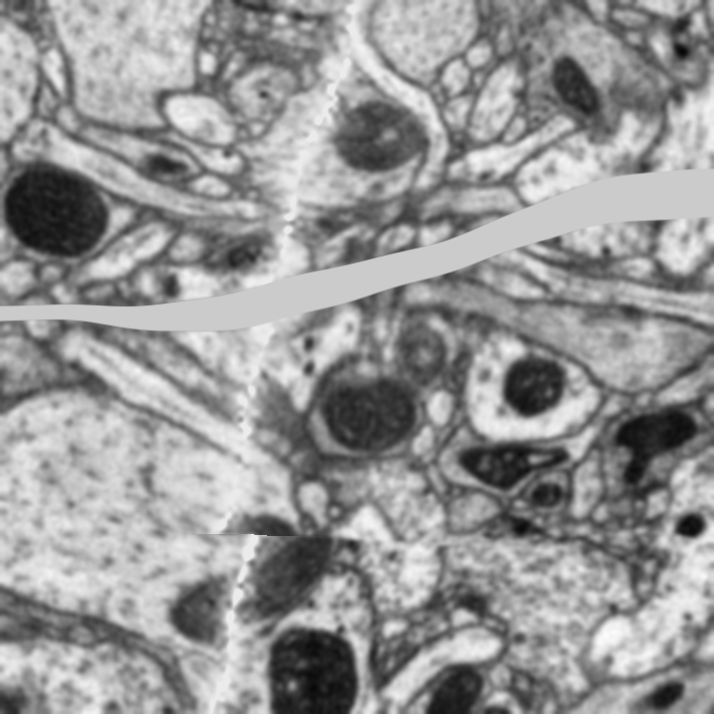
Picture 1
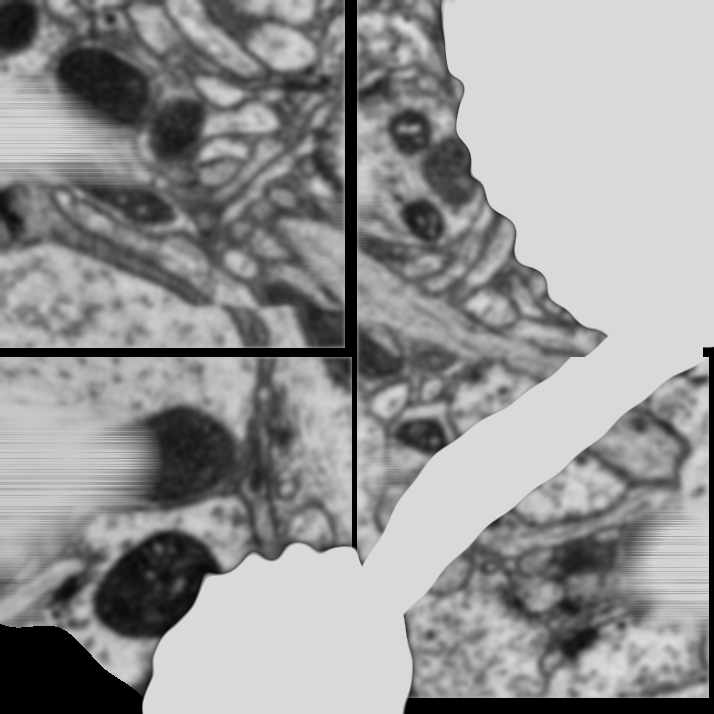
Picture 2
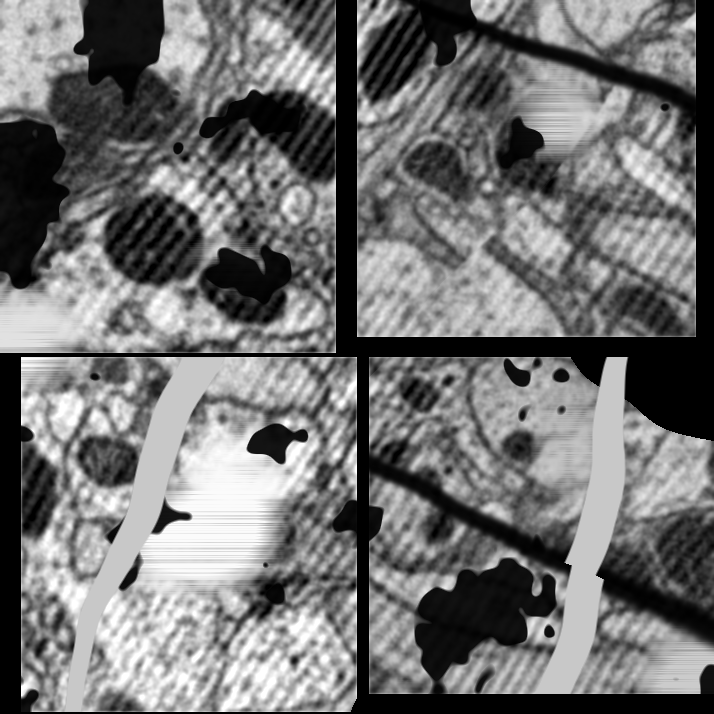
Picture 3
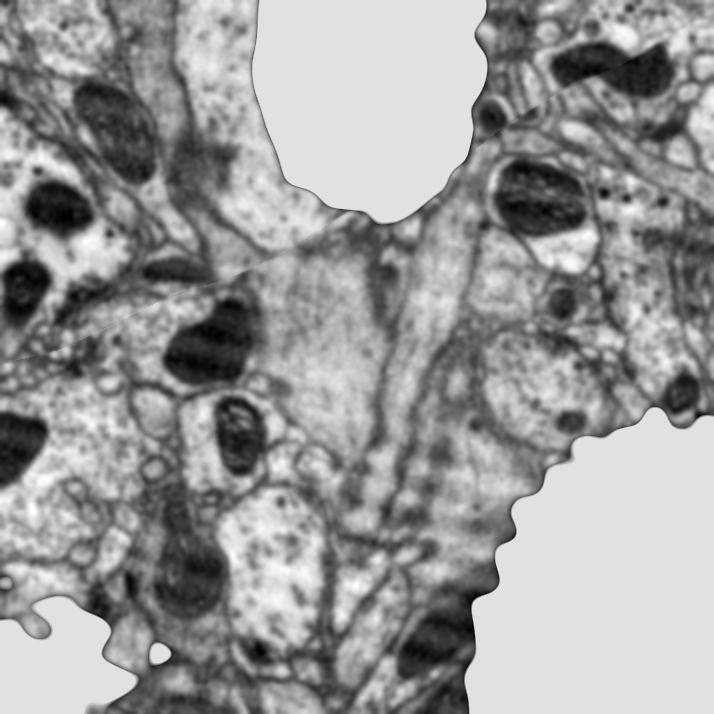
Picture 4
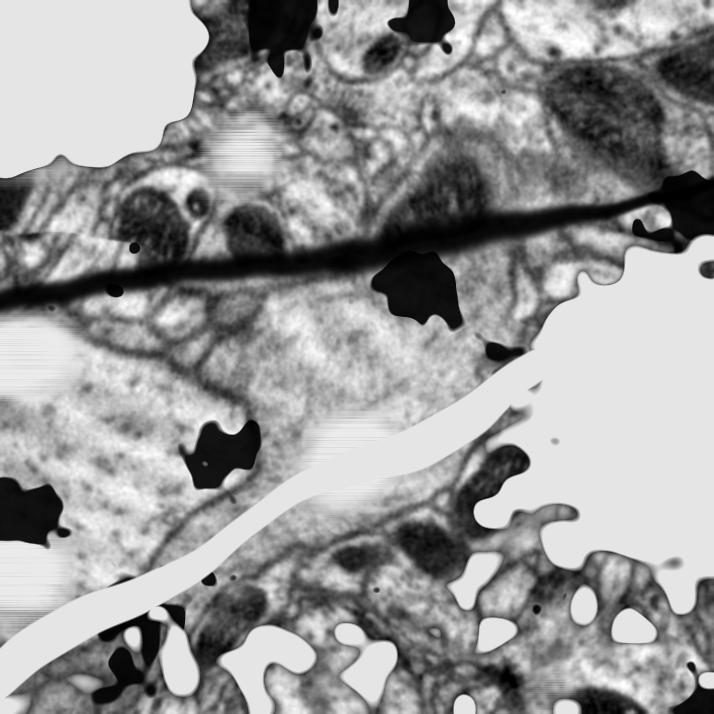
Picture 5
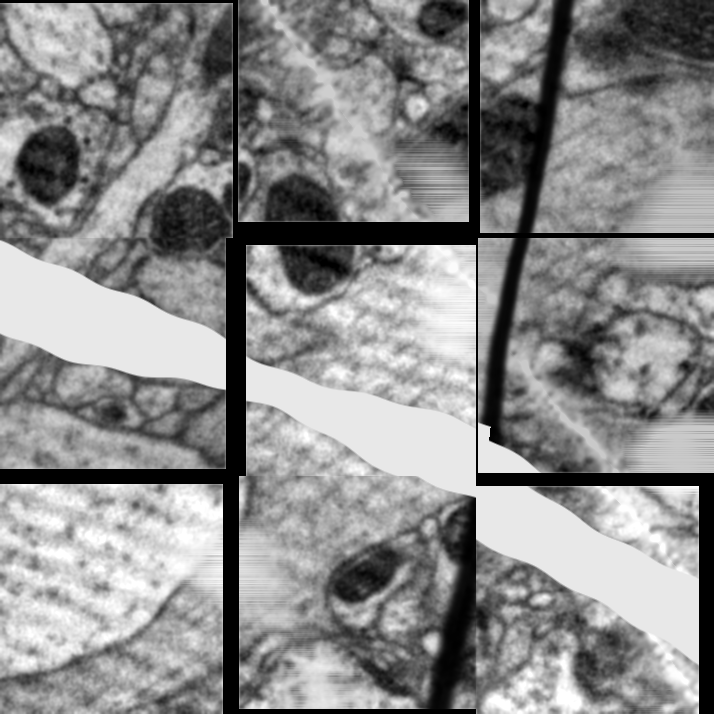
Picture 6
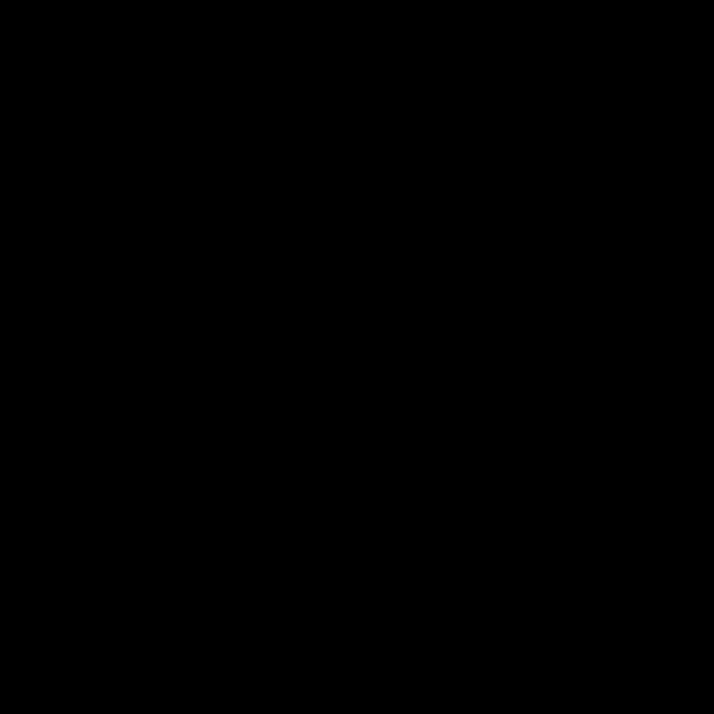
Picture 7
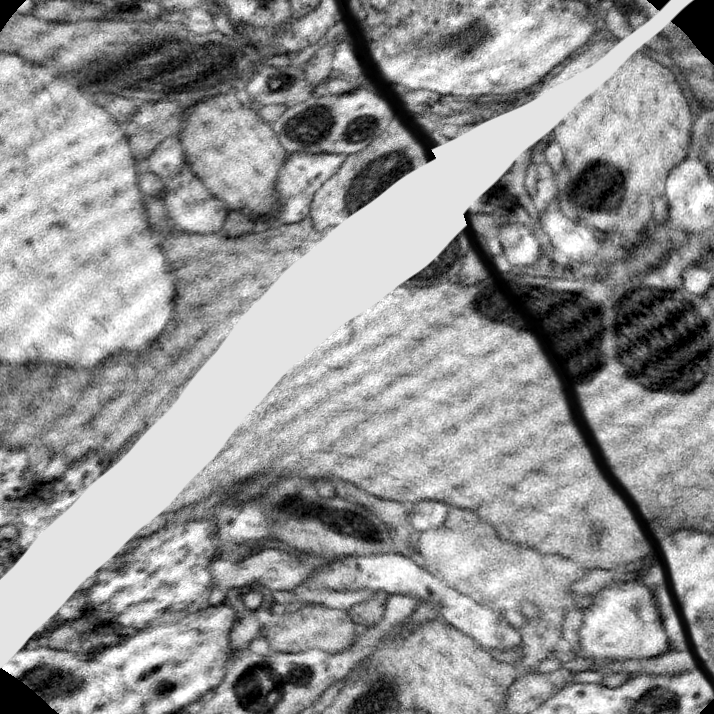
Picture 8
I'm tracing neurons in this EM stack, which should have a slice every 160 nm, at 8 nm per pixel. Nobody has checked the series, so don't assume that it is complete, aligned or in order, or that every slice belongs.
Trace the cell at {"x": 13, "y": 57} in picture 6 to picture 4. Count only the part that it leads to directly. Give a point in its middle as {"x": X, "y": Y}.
{"x": 703, "y": 69}

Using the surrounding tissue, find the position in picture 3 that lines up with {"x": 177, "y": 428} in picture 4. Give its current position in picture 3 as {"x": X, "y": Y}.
{"x": 99, "y": 537}

